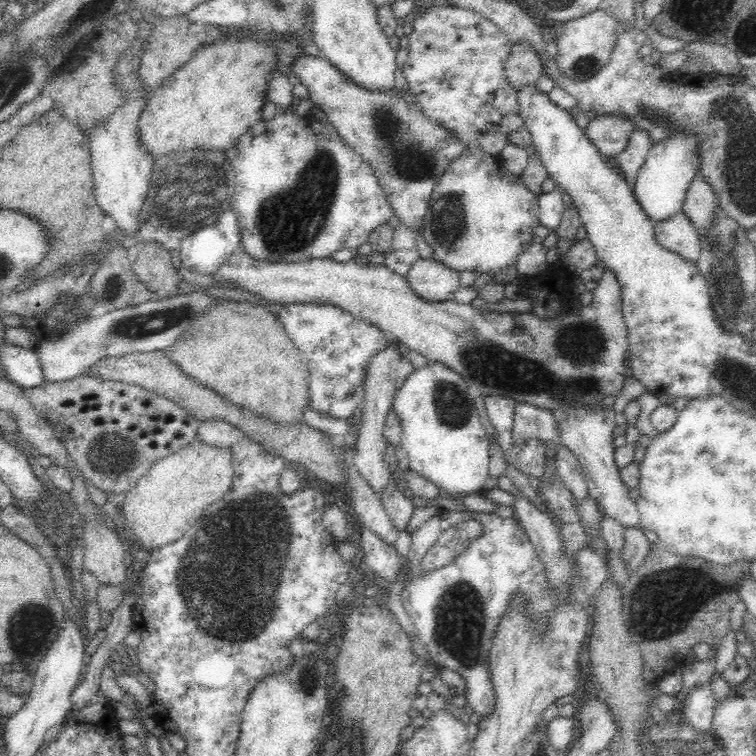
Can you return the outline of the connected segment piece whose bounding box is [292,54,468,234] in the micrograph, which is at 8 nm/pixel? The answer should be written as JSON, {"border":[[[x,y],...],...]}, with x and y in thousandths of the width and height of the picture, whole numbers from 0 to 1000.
{"border":[[[401,71],[388,82],[386,95],[389,107],[396,107],[407,118],[405,130],[429,147],[433,161],[495,224],[495,233],[530,296],[546,310],[561,310],[560,288],[578,237],[619,193],[598,180],[591,169],[561,153],[544,119],[533,128],[522,116],[497,122],[484,119],[460,106],[423,73]]]}

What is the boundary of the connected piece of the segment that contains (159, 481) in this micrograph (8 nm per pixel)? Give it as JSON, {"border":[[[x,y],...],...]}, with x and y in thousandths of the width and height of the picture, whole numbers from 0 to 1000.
{"border":[[[257,579],[249,590],[209,608],[165,652],[163,676],[172,704],[193,730],[233,717],[267,684],[270,673],[292,660],[307,643],[306,598]]]}

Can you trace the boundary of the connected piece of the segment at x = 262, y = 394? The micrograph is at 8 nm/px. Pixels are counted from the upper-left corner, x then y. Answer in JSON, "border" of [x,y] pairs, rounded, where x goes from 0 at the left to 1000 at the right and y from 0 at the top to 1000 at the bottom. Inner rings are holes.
{"border":[[[287,398],[272,414],[254,423],[250,430],[251,434],[243,437],[228,458],[216,462],[239,492],[270,512],[299,525],[312,537],[340,545],[368,561],[402,557],[402,540],[407,537],[407,526],[410,526],[406,503],[409,491],[401,466],[397,466],[381,447],[381,440],[366,415],[356,411],[353,405],[328,398]]]}

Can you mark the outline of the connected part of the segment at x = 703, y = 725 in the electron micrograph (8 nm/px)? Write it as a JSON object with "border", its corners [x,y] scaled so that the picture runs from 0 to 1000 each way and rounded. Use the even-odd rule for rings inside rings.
{"border":[[[938,901],[914,910],[903,926],[903,942],[910,956],[925,970],[938,971],[947,931]]]}

